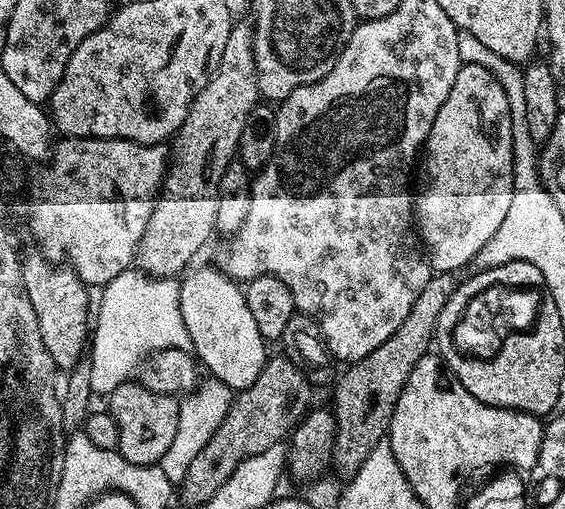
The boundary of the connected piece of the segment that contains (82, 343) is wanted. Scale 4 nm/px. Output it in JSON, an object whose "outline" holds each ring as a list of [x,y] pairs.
{"outline":[[[43,255],[35,256],[36,257],[28,258],[25,256],[23,258],[20,273],[24,276],[24,286],[30,295],[30,303],[34,303],[34,315],[38,315],[38,331],[42,331],[42,343],[46,343],[46,351],[50,351],[50,359],[56,364],[57,370],[67,371],[74,368],[74,366],[76,366],[85,356],[86,346],[90,341],[90,313],[88,317],[88,293],[90,293],[90,289],[89,286],[85,285],[84,282],[81,281],[80,276],[78,276],[75,269],[69,267],[67,264],[57,263],[55,260],[49,260]]]}

